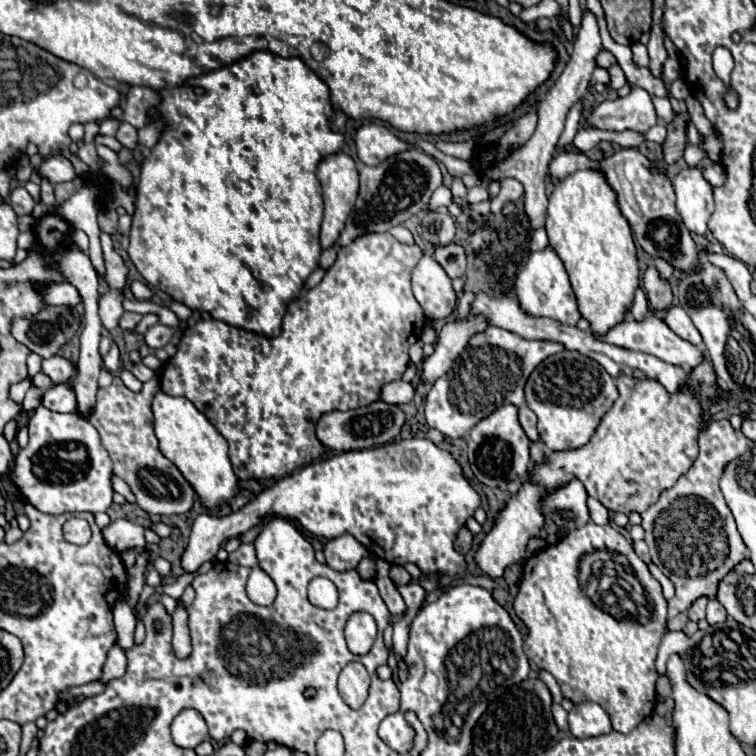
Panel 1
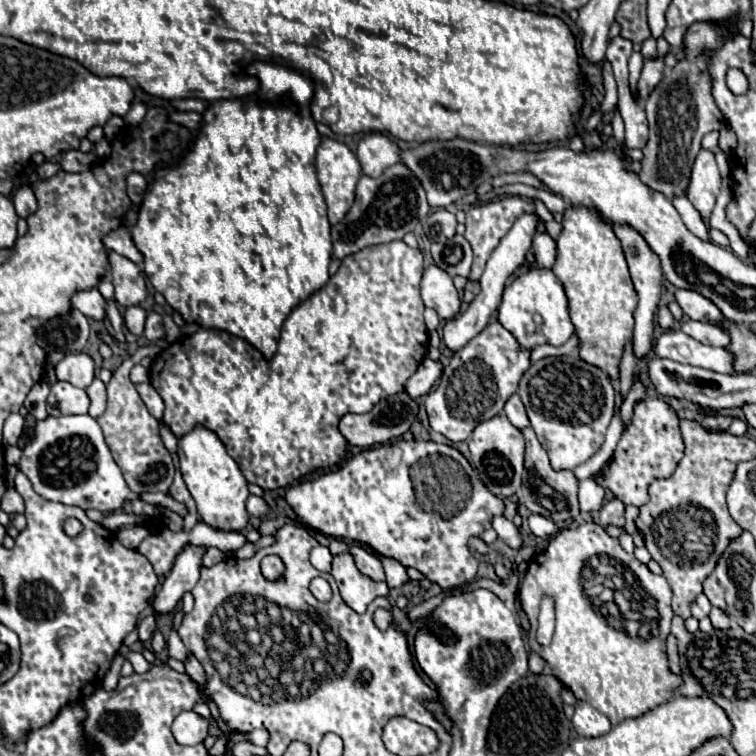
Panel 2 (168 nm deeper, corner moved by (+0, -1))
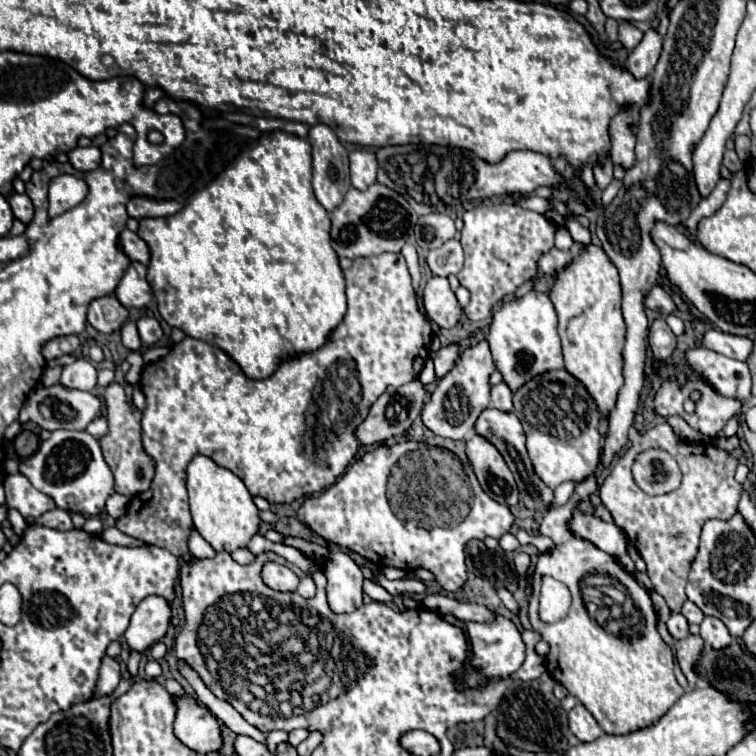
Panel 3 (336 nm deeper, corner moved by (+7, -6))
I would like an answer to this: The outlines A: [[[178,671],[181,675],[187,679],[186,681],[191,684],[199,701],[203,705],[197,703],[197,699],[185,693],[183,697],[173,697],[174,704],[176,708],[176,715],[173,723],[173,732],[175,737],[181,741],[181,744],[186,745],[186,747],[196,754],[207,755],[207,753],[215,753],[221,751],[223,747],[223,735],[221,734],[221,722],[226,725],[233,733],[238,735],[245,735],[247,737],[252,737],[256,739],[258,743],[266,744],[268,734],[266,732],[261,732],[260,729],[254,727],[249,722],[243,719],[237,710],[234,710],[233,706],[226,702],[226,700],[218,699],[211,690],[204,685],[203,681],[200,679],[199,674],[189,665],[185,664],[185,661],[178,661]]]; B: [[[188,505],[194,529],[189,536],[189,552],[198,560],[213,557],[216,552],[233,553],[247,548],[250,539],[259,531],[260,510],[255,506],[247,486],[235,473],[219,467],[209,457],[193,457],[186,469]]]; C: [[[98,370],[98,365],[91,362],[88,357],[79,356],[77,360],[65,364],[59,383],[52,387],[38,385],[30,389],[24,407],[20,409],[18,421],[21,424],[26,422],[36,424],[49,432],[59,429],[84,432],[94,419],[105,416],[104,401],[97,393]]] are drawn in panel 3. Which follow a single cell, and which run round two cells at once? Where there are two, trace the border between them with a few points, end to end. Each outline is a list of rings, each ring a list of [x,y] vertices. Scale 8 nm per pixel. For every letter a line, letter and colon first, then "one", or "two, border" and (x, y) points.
A: two, border (203, 705), (213, 713), (222, 721)
B: two, border (195, 527), (205, 539), (216, 551)
C: two, border (58, 383), (68, 388), (96, 391)

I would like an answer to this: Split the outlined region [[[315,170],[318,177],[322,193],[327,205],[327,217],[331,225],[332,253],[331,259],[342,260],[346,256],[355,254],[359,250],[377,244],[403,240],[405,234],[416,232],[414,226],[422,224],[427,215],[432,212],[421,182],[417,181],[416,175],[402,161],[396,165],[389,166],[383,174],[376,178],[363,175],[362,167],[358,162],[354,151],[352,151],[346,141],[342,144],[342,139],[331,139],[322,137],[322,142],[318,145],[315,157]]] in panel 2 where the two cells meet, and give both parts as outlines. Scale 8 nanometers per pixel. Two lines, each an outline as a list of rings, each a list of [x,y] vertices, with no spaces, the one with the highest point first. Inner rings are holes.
[[[322,137],[322,142],[318,145],[315,157],[315,170],[326,201],[329,224],[334,226],[337,222],[343,220],[353,206],[358,179],[363,175],[362,167],[346,141],[342,144],[340,138],[335,140]]]
[[[402,161],[389,166],[376,178],[361,175],[353,206],[341,222],[331,226],[331,259],[342,260],[367,247],[403,240],[405,234],[416,232],[414,226],[420,226],[432,210],[421,182]]]

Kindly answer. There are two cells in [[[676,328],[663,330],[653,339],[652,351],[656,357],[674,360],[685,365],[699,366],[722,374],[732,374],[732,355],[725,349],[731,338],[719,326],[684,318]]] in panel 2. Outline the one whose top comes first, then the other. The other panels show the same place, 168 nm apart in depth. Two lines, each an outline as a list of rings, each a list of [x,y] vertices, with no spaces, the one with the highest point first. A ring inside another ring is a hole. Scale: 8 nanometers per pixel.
[[[687,318],[681,321],[677,324],[677,328],[704,345],[726,347],[731,342],[727,331],[723,331],[719,326]]]
[[[677,327],[663,331],[660,336],[653,339],[652,351],[656,357],[735,375],[732,371],[732,355],[725,347],[704,345],[687,336]]]

